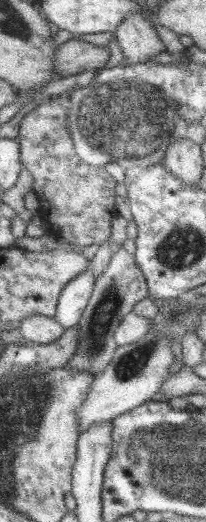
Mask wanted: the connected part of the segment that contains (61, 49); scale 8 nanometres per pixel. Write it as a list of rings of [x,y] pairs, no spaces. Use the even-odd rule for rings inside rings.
[[[75,36],[58,47],[56,72],[60,77],[66,77],[86,70],[98,71],[108,66],[110,56],[112,54],[108,46],[98,46]]]

